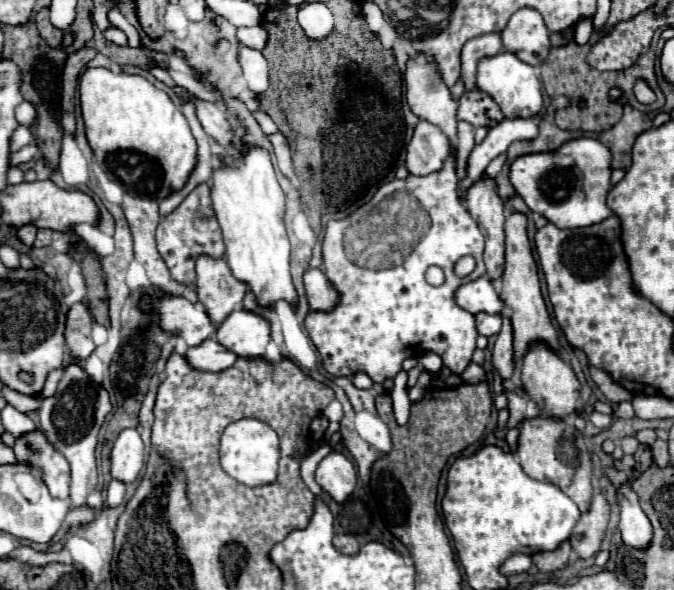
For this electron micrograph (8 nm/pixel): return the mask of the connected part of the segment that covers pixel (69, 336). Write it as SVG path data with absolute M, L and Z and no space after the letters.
M74 303L70 307L68 321L66 321L66 343L76 361L86 359L94 351L94 341L90 337L92 323L94 323L94 317L86 303Z

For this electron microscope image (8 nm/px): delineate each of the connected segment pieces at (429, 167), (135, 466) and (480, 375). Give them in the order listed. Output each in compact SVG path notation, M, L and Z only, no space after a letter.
M418 121L414 137L408 143L406 167L412 175L428 175L442 169L450 151L448 137L428 121Z
M124 429L112 447L112 477L130 483L144 467L144 443L138 429Z
M470 363L468 369L462 373L462 379L464 379L464 381L472 381L472 383L476 383L476 381L484 381L484 379L486 379L486 371L484 371L480 365Z

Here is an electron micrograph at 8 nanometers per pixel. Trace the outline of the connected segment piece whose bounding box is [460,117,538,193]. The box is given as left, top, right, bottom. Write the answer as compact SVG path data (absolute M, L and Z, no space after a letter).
M534 117L532 119L504 119L496 127L490 127L486 139L480 145L476 145L470 155L468 175L464 181L460 181L462 193L466 193L468 185L472 185L472 181L476 181L476 177L484 173L484 169L494 157L508 153L510 143L520 141L520 139L532 139L536 137L536 133L538 133L538 125Z

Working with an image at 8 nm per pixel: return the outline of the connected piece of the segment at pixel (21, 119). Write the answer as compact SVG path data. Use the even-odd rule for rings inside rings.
M22 101L18 107L16 107L16 119L20 125L32 125L36 117L36 109L28 103L28 101Z

